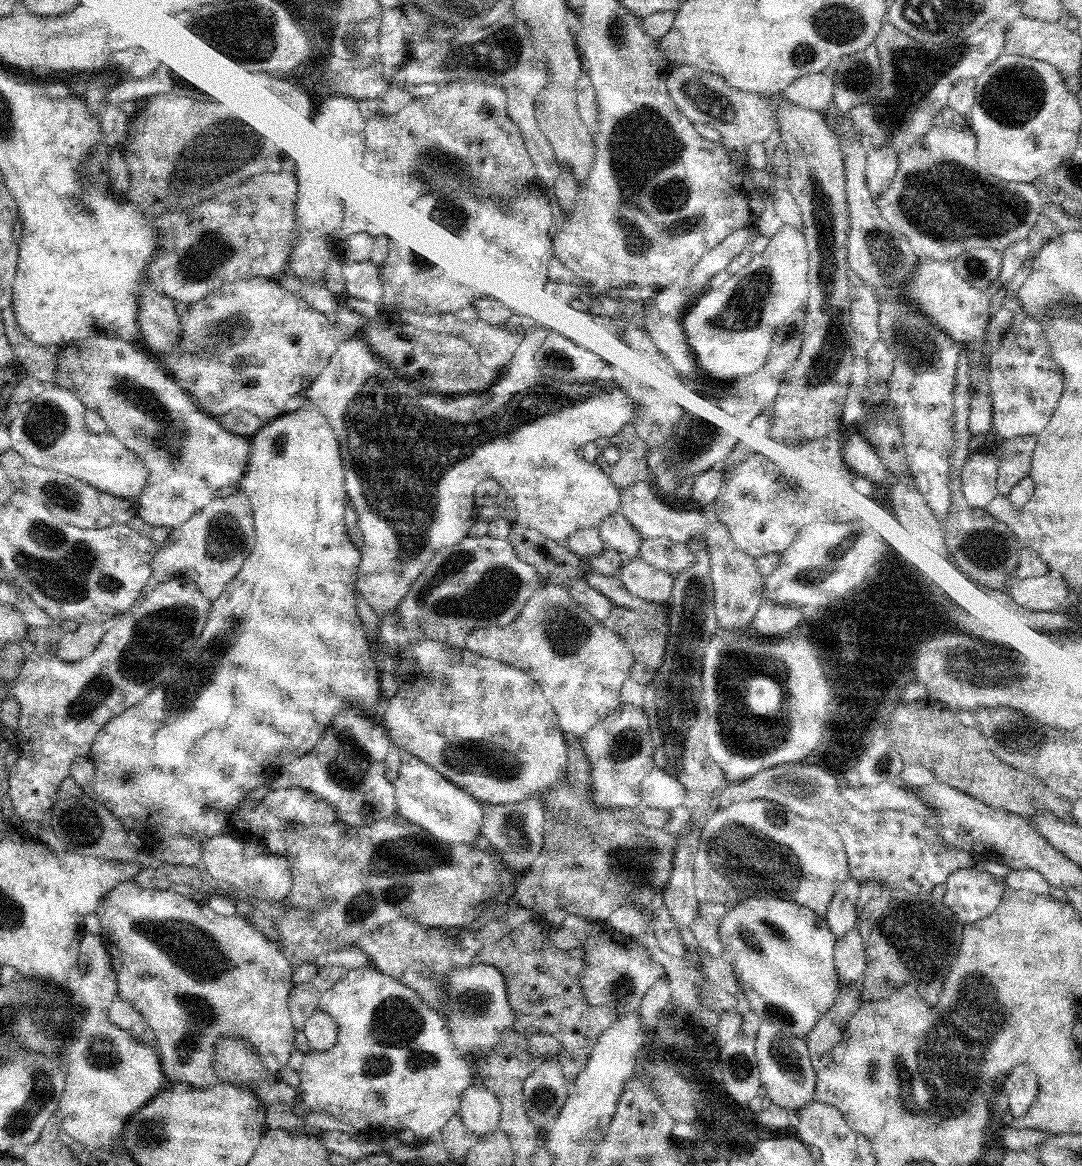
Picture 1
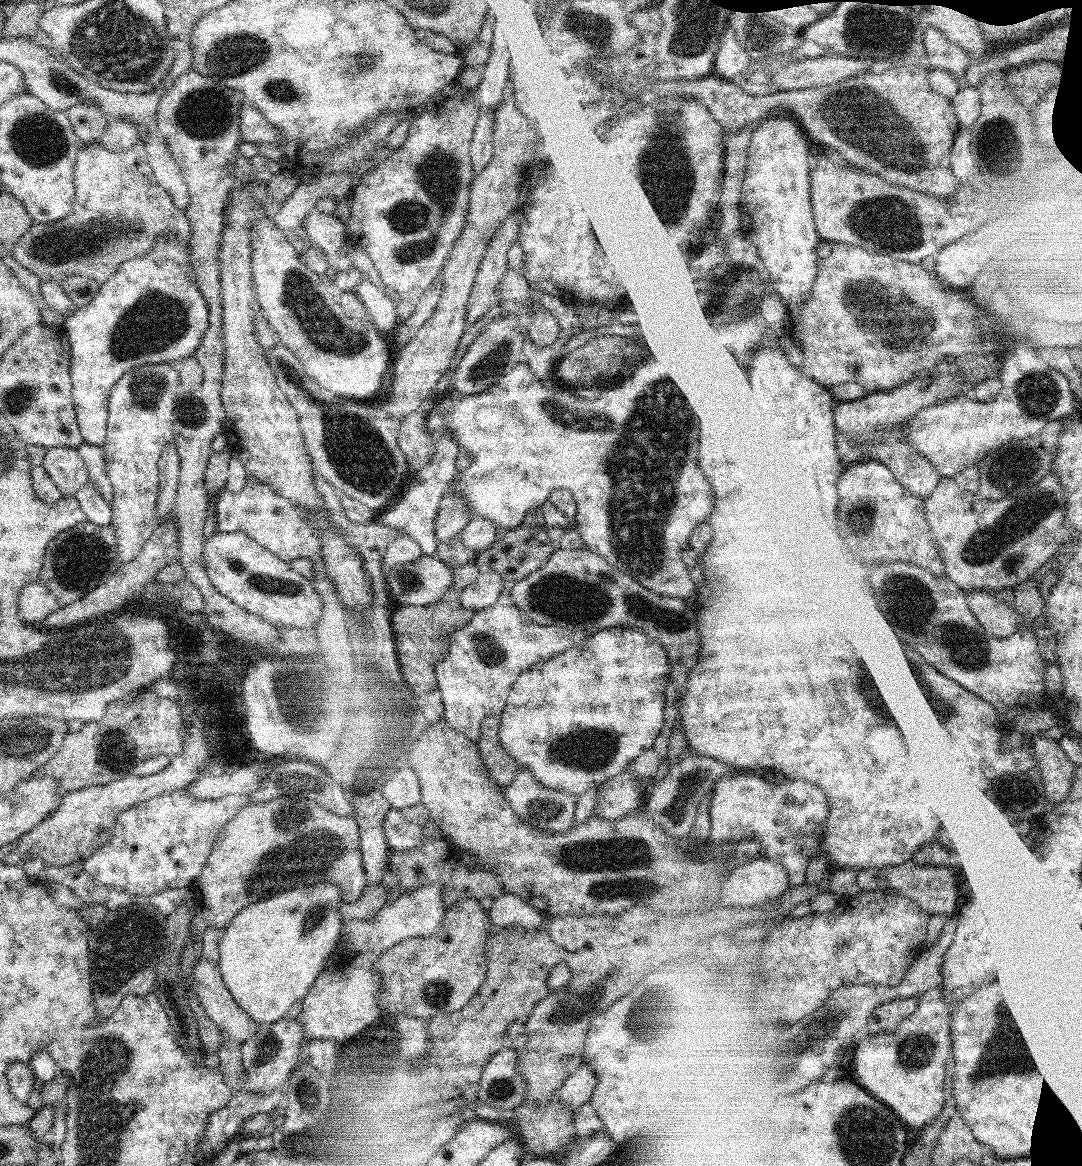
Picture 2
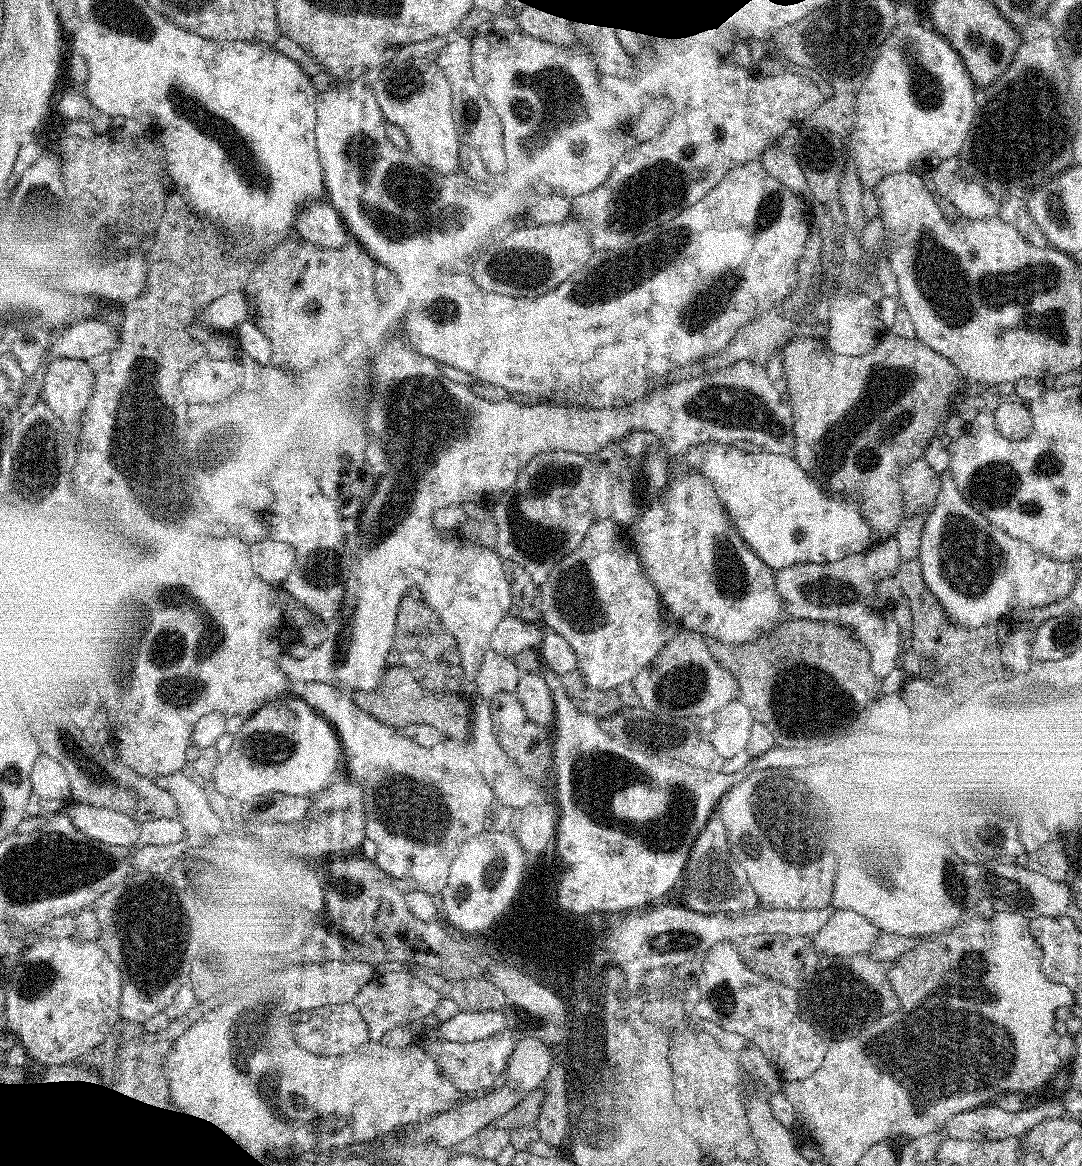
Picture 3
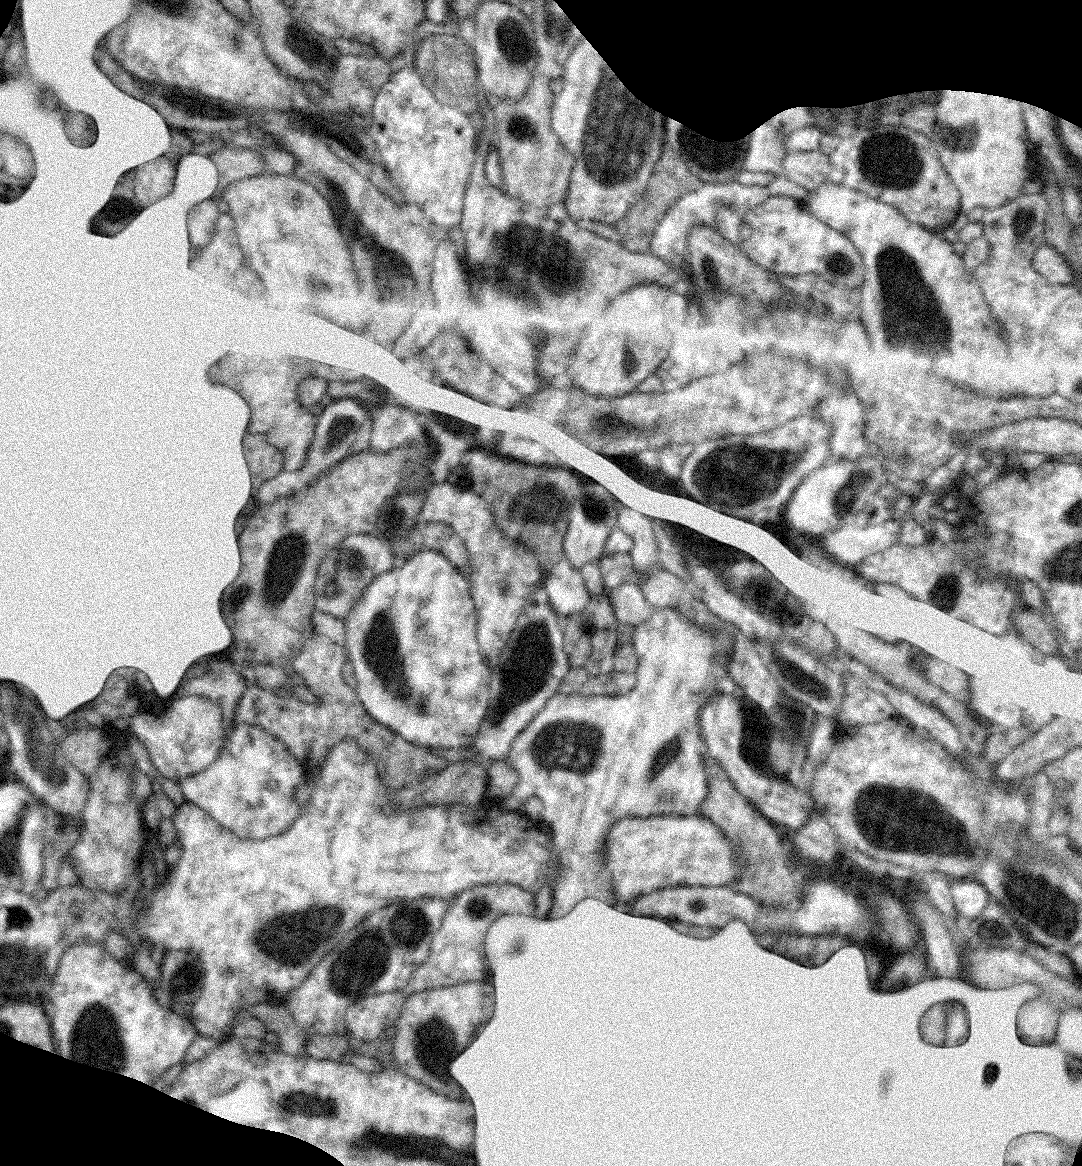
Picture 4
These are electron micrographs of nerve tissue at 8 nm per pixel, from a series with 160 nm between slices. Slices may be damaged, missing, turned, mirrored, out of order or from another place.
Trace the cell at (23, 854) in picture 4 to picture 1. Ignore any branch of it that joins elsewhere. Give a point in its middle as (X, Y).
(110, 1076)

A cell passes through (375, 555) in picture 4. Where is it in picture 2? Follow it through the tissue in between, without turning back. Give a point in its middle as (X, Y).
(552, 812)

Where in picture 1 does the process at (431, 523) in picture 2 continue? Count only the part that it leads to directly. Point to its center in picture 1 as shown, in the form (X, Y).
(737, 586)

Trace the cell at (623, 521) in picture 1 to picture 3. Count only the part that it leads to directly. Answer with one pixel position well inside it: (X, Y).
(499, 672)

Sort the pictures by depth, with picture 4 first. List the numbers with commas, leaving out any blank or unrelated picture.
4, 2, 1, 3

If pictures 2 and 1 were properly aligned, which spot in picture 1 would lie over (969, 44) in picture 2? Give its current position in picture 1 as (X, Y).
(123, 72)

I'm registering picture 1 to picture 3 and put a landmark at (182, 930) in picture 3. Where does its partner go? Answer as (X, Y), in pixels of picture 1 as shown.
(943, 239)

